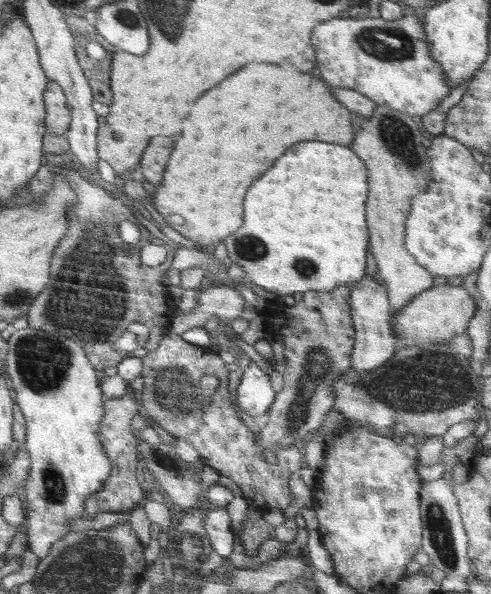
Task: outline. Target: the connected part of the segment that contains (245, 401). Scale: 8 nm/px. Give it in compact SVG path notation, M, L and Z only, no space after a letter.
M254 362L249 363L235 390L233 401L237 401L237 408L241 409L241 412L254 417L269 411L277 393L272 388L269 376Z

